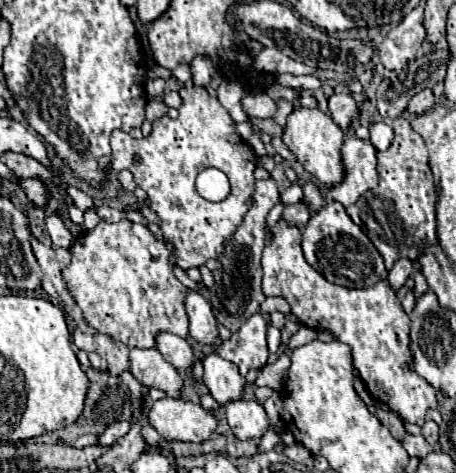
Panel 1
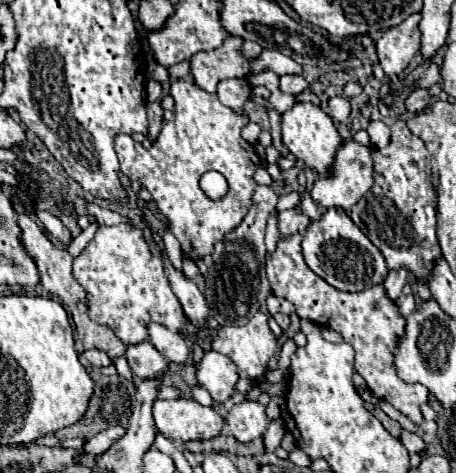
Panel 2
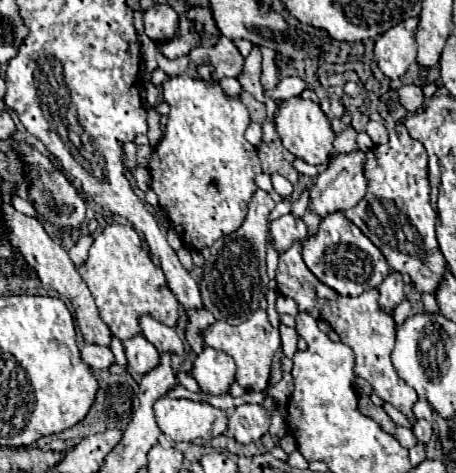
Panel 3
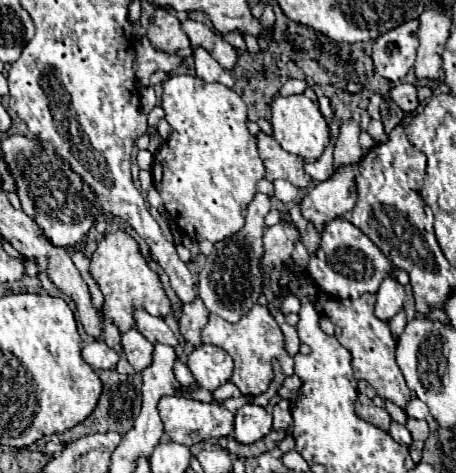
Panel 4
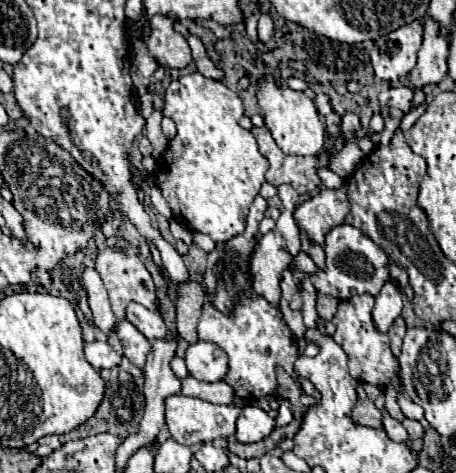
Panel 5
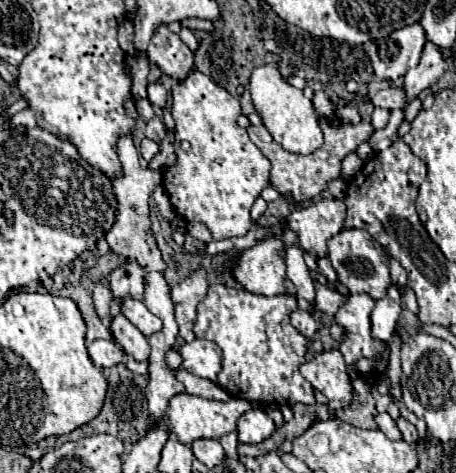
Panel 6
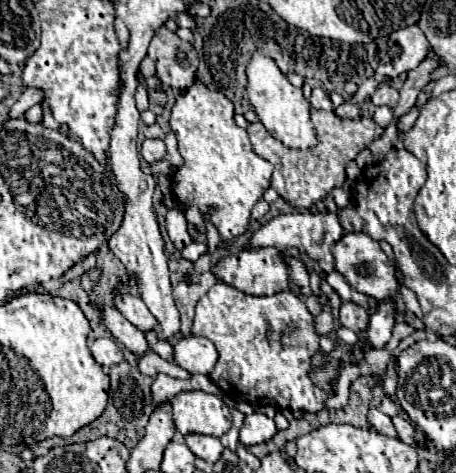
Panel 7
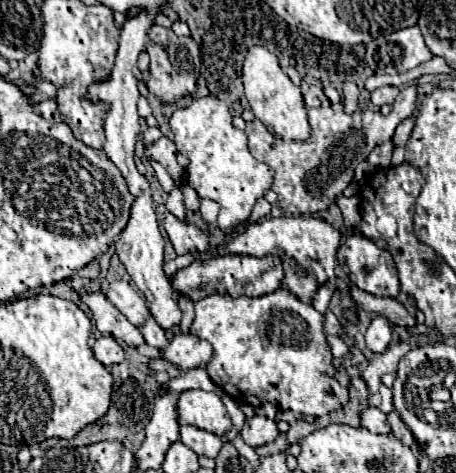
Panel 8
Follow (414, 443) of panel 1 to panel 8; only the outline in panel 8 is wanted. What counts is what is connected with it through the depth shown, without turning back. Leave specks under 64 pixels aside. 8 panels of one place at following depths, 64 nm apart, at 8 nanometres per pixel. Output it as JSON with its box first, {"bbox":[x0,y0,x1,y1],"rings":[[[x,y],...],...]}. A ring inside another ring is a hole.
{"bbox":[362,408,390,434],"rings":[[[368,408],[362,412],[362,426],[374,434],[390,434],[390,424],[386,420],[386,414],[382,414],[378,408]]]}

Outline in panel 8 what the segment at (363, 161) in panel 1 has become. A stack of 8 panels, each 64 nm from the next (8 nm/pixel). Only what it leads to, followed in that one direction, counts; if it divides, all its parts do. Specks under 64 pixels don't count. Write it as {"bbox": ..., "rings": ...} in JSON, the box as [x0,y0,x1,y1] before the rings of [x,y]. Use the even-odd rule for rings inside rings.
{"bbox":[214,216,340,302],"rings":[[[280,216],[268,218],[264,222],[256,222],[248,226],[244,232],[238,232],[228,244],[214,250],[214,254],[250,254],[250,256],[266,256],[276,254],[284,264],[284,284],[286,288],[298,296],[302,302],[310,302],[316,290],[334,278],[336,268],[336,250],[340,246],[340,232],[322,218],[310,216]]]}

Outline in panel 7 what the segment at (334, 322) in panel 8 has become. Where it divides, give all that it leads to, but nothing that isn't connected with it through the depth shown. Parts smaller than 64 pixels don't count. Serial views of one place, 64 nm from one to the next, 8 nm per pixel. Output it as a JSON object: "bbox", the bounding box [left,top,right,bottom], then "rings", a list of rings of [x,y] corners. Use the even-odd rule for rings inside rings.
{"bbox":[314,310,334,334],"rings":[[[322,310],[322,312],[314,318],[314,328],[316,328],[318,334],[326,334],[326,332],[334,330],[334,326],[332,326],[332,316],[328,314],[328,310]]]}

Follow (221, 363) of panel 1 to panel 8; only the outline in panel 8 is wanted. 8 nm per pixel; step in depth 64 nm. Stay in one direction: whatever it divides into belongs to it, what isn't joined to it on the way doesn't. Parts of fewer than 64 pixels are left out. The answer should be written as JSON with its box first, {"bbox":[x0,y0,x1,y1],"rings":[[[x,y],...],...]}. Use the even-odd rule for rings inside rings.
{"bbox":[162,334,212,370],"rings":[[[174,334],[168,348],[162,350],[162,358],[180,366],[182,370],[206,368],[208,360],[212,360],[212,346],[192,334]]]}

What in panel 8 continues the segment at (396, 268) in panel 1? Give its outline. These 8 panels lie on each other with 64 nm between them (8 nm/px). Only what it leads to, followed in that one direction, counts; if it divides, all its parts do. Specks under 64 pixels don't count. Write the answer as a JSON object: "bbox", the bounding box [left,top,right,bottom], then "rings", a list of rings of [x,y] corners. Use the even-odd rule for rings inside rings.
{"bbox":[366,316,392,354],"rings":[[[376,316],[370,326],[368,326],[368,332],[366,332],[366,344],[372,352],[380,354],[388,348],[392,340],[392,330],[390,330],[390,322],[386,316]]]}

